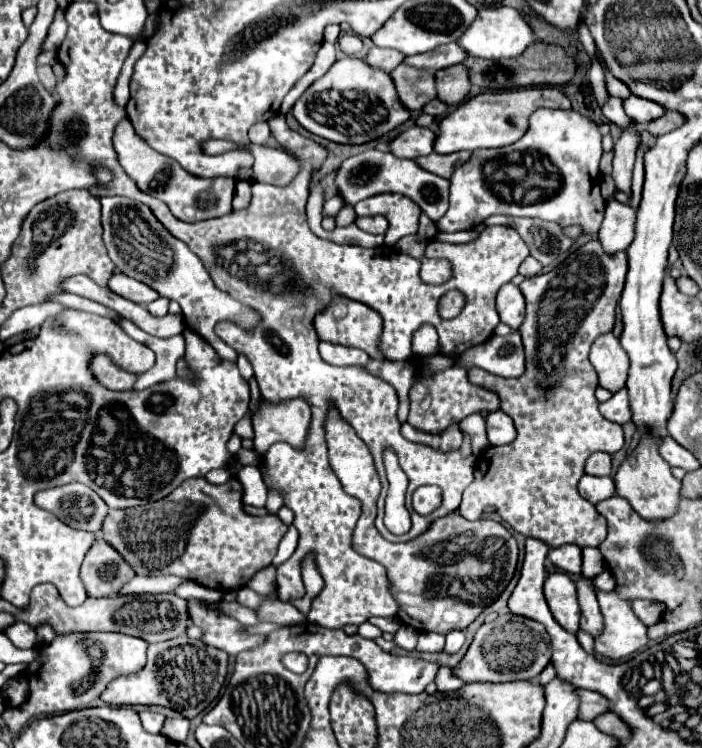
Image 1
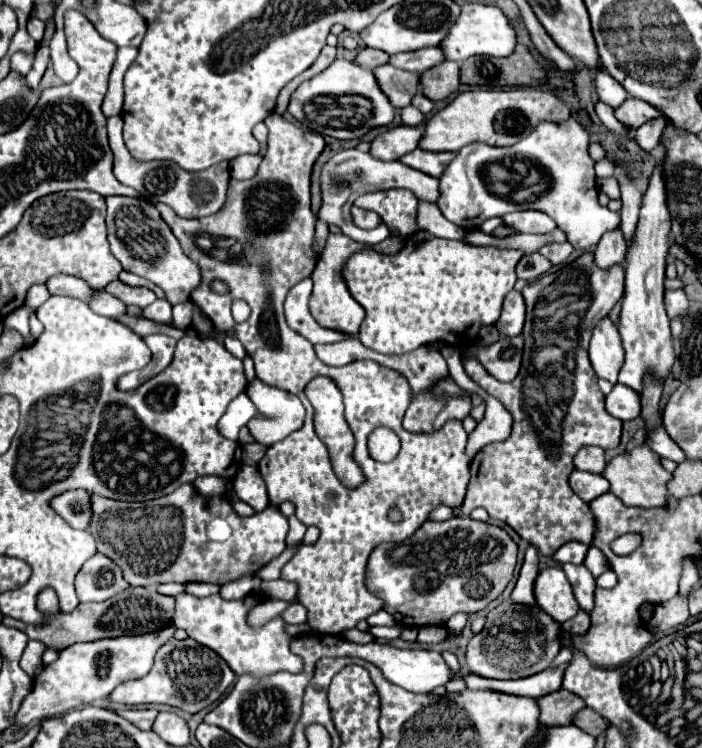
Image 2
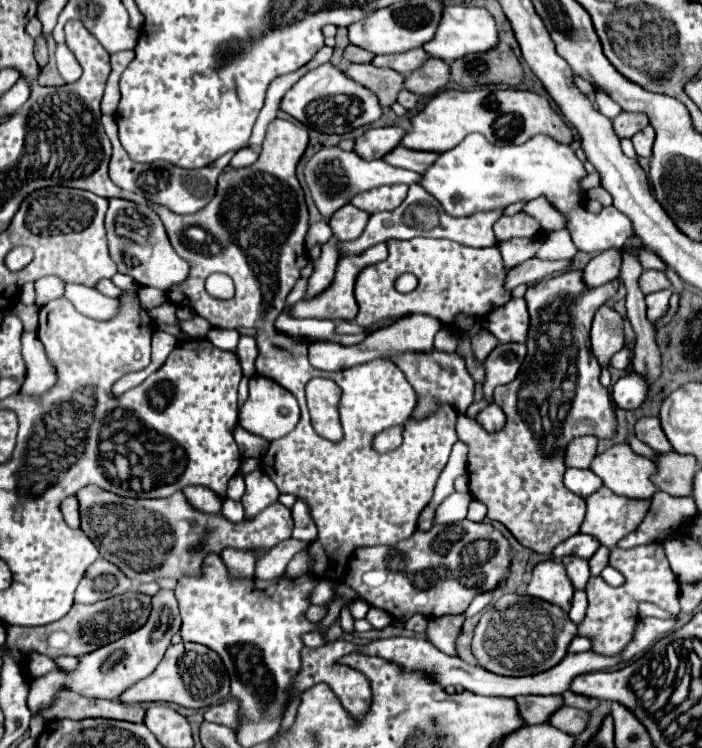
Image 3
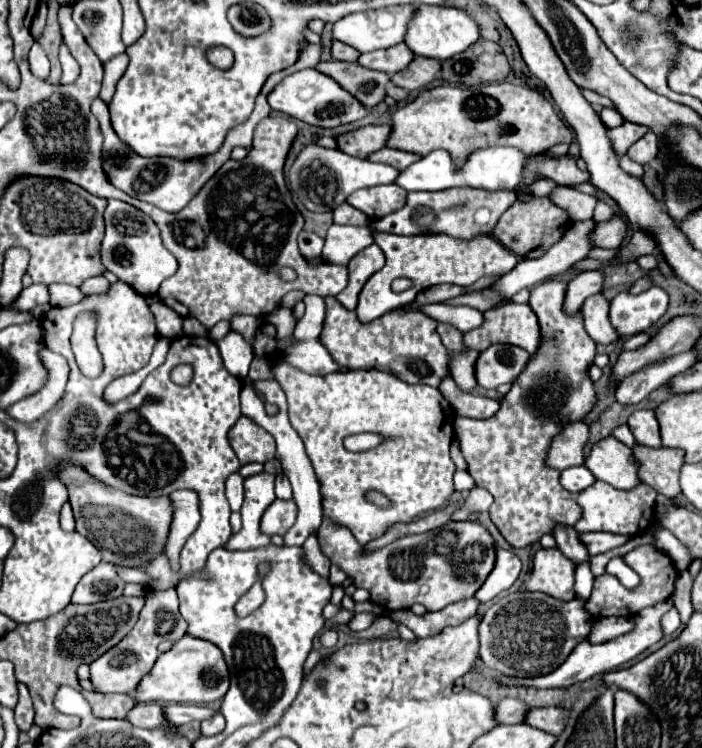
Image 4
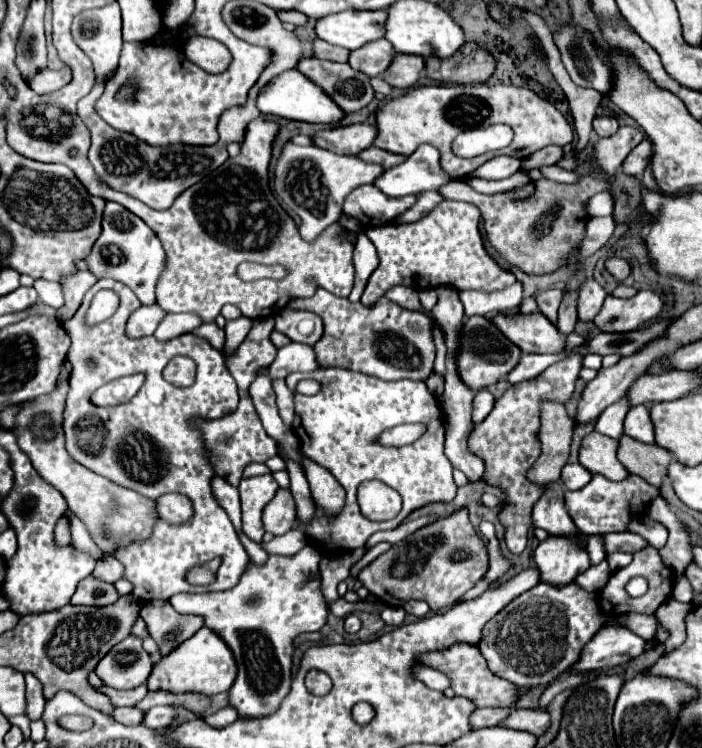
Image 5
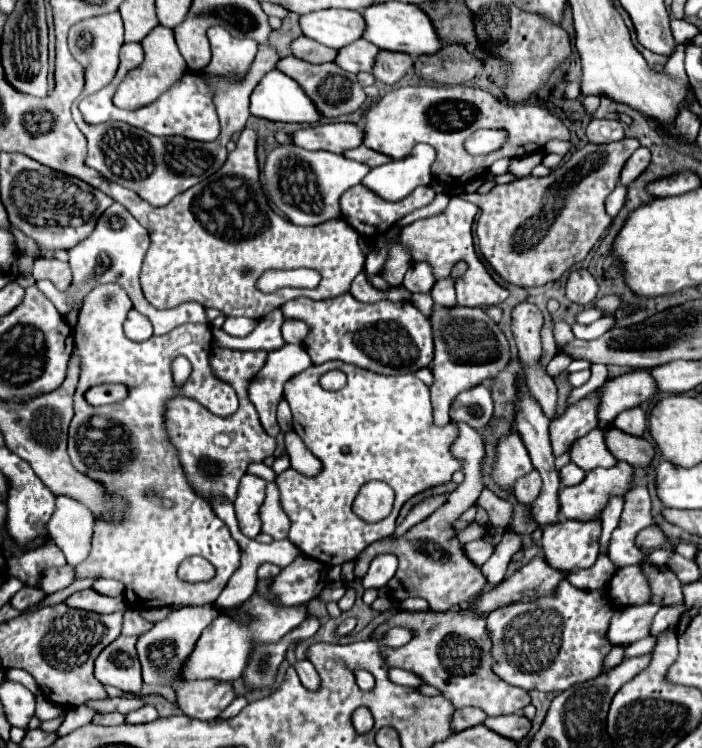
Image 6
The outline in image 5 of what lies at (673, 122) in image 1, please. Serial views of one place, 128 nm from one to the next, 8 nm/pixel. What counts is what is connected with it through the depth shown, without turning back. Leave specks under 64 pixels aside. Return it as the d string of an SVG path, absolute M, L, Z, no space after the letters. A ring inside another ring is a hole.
M644 138L624 160L622 168L626 174L630 176L638 176L646 170L646 166L650 164L650 156L652 156L652 142L648 138Z

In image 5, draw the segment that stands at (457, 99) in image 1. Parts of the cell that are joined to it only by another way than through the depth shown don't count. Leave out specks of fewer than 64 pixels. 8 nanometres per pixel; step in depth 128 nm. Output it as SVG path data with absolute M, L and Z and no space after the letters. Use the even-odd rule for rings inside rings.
M396 54L388 70L384 72L384 80L396 88L410 88L420 80L420 72L424 70L426 60L414 54Z

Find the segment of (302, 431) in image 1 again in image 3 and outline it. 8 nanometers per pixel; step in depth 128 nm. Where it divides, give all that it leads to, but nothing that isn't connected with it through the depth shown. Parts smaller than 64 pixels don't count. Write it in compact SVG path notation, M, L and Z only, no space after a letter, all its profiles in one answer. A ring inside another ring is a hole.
M253 376L250 379L248 400L242 406L240 418L238 418L238 424L244 426L244 430L248 430L264 440L276 440L276 438L286 436L288 432L292 432L296 428L298 420L300 420L300 408L296 404L296 398L286 388L278 386L270 378Z

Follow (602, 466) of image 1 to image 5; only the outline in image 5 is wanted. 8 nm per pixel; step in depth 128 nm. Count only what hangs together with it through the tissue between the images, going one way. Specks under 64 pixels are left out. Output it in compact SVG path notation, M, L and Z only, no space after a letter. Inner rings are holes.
M546 402L542 406L542 428L540 428L542 454L528 472L528 478L532 482L548 484L560 478L560 470L570 456L574 426L576 426L574 418L566 414L566 408L562 404Z

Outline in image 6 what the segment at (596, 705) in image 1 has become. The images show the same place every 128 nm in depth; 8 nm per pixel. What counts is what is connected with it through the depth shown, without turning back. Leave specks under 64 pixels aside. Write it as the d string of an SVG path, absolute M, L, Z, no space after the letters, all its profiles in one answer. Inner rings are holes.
M460 708L454 714L452 724L460 732L460 730L466 730L466 728L472 728L472 726L482 724L486 718L488 718L488 714L484 710L480 710L480 708Z

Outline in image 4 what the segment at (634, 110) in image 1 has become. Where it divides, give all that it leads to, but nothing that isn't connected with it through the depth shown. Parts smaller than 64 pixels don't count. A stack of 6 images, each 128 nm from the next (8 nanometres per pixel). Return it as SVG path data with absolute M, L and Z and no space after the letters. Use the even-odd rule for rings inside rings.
M624 122L622 126L608 130L608 138L612 140L616 154L622 156L622 154L624 154L624 152L626 152L626 150L636 142L636 140L640 140L646 132L648 132L648 128L642 126L642 124Z

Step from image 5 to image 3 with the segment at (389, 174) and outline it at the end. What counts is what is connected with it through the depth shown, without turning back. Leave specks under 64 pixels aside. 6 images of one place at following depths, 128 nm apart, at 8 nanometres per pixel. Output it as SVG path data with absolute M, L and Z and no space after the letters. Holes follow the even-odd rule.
M470 134L456 148L440 154L440 158L426 170L420 184L424 190L428 190L442 204L446 214L456 216L456 218L472 216L476 212L500 210L500 208L506 208L514 202L530 202L538 196L546 196L550 200L550 204L558 212L562 212L562 216L566 218L566 228L568 228L572 242L576 244L578 250L602 252L604 248L622 248L624 242L632 236L632 224L630 224L628 216L624 216L614 206L602 208L602 212L598 212L598 214L586 210L586 206L584 206L586 192L580 184L586 174L588 172L584 170L584 164L578 160L578 156L570 148L570 144L560 144L560 142L552 140L550 136L536 134L532 140L528 140L526 144L520 144L520 146L494 146L484 136Z

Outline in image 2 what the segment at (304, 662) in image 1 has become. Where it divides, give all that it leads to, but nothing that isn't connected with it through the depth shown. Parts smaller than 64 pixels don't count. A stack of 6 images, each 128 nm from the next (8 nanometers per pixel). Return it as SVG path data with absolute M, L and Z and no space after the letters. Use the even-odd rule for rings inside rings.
M178 594L174 624L176 628L184 628L190 638L208 646L224 660L228 660L228 666L236 674L248 672L254 676L264 676L280 670L300 672L304 668L304 662L300 660L300 656L290 652L290 636L284 630L286 624L282 618L270 620L262 628L248 626L246 614L258 602L260 602L260 596L254 596L254 594L242 600L224 600L220 594L204 596L204 598L198 598L192 594Z

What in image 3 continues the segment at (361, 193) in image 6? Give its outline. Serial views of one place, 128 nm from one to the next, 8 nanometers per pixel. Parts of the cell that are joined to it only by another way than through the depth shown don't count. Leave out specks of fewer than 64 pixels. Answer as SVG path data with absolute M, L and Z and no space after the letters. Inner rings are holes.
M380 186L380 188L372 188L366 190L362 194L356 194L350 204L354 204L356 208L368 212L368 214L376 214L376 212L384 212L384 210L394 210L398 208L404 198L406 198L408 186Z

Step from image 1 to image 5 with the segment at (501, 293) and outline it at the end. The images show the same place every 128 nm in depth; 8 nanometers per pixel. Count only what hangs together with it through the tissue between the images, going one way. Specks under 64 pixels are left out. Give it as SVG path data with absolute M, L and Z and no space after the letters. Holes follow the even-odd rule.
M318 290L312 298L296 298L290 302L290 308L310 310L322 318L324 334L314 350L324 368L336 366L382 380L426 380L434 370L436 346L432 338L432 318L428 314L404 310L388 298L366 308L360 302L352 304L348 298L332 296L326 290ZM522 312L496 314L492 322L524 354L552 354L564 348L564 336L540 312L532 312L532 316L524 316Z

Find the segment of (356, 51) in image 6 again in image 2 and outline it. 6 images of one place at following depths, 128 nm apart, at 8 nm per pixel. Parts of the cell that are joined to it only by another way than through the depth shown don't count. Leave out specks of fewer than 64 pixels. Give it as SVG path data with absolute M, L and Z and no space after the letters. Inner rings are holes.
M422 48L416 52L406 52L406 54L396 54L390 56L390 64L402 70L410 72L426 72L428 68L444 62L444 52L442 48Z

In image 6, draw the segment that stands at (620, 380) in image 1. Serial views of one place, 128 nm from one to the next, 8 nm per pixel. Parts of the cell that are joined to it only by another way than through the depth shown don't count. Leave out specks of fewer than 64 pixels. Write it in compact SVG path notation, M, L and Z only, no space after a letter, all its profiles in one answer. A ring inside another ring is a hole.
M582 268L582 272L572 272L566 284L566 296L568 300L580 304L580 306L588 306L596 300L598 294L598 284L594 280L594 276Z

